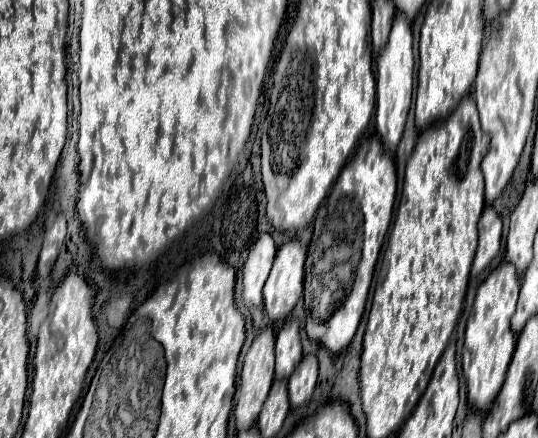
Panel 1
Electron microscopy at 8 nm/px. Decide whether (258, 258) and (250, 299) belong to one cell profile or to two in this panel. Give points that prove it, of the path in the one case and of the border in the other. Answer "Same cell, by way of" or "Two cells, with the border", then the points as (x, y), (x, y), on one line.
Same cell, by way of (252, 279)

